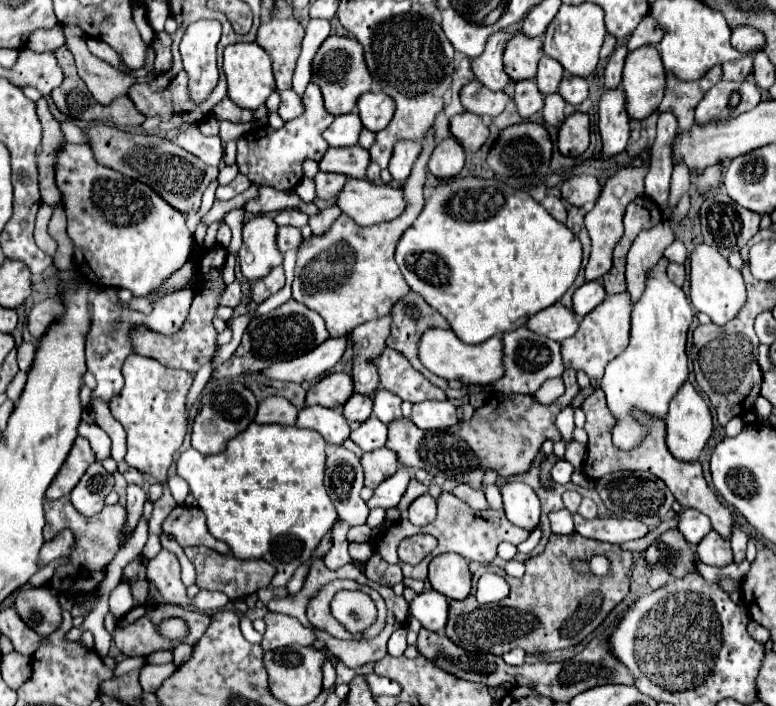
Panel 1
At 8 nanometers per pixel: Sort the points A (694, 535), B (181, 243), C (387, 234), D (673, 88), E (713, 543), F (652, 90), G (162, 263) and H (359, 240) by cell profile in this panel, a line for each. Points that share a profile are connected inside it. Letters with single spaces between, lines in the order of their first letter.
A
B G
C H
D
E
F

